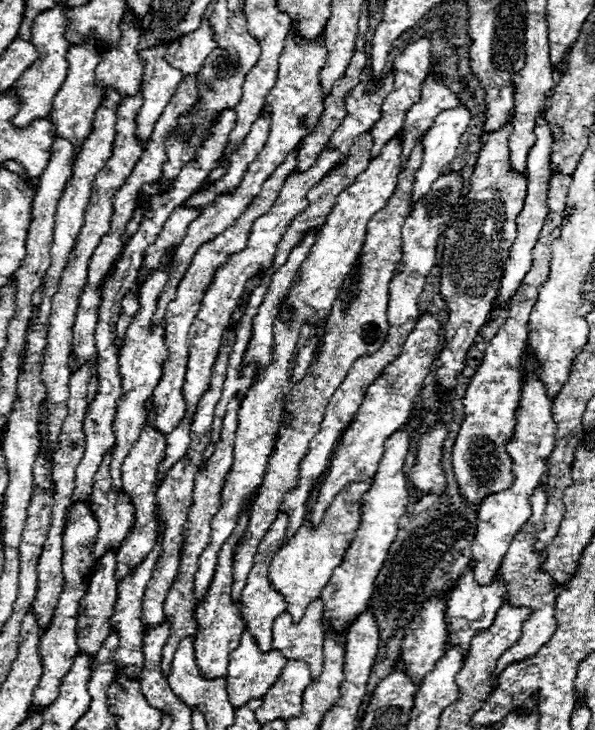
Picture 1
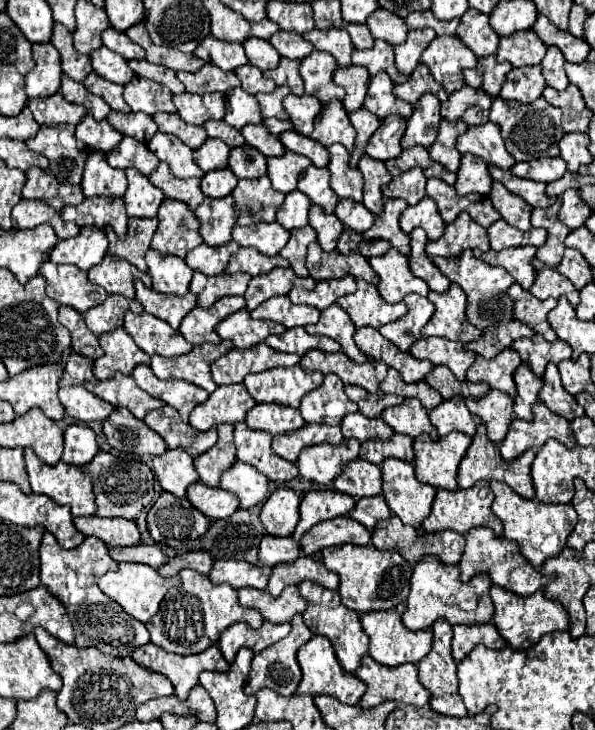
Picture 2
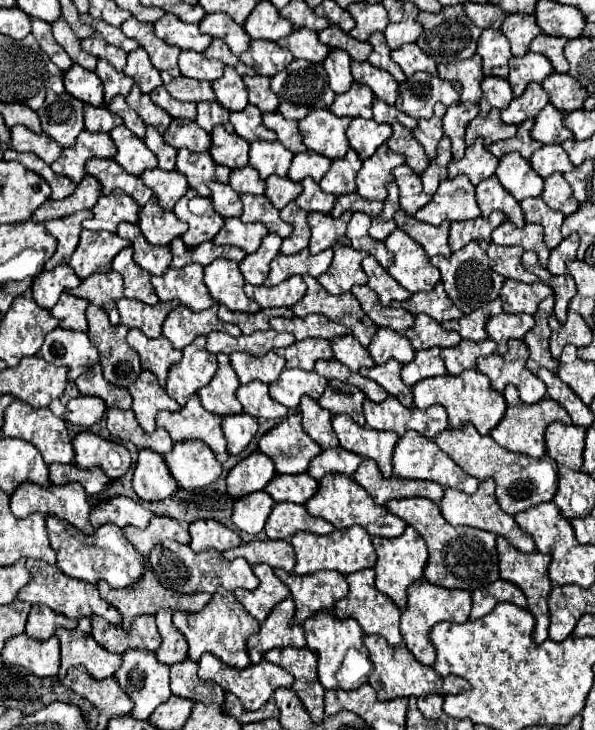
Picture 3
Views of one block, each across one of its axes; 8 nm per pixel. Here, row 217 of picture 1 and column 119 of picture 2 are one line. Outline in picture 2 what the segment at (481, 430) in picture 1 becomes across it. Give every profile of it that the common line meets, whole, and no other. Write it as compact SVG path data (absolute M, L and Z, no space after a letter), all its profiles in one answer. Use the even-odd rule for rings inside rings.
M136 544L132 548L110 548L110 556L116 562L138 562L138 564L148 564L152 568L160 568L162 564L168 562L168 558L162 554L158 546L148 546L148 544Z

